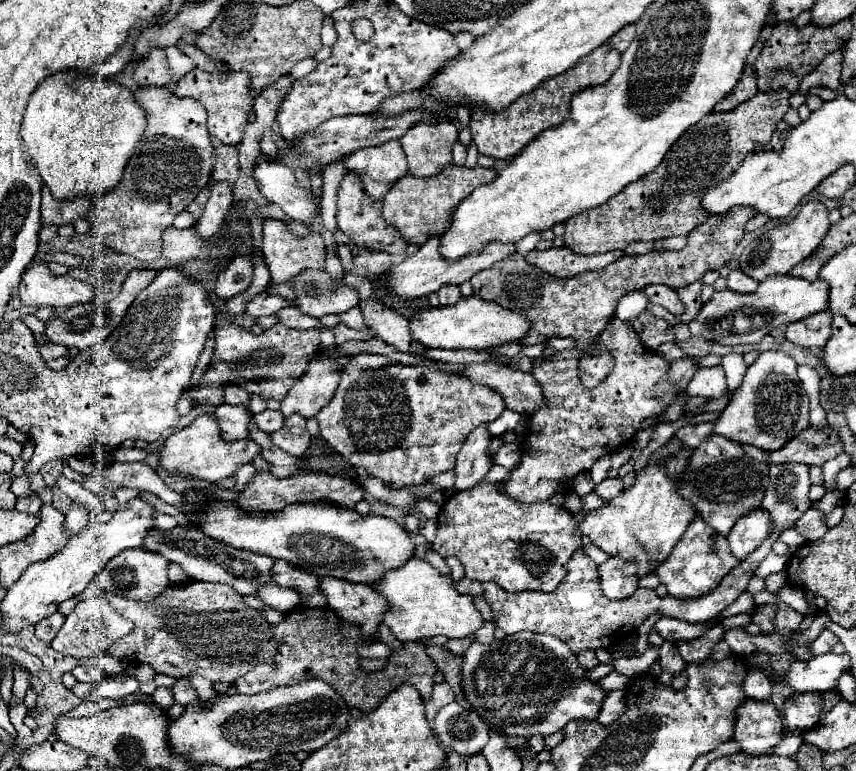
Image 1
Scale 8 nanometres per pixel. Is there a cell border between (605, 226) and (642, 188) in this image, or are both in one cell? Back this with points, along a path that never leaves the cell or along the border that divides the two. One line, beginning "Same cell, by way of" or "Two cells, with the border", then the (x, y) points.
Same cell, by way of (605, 224)

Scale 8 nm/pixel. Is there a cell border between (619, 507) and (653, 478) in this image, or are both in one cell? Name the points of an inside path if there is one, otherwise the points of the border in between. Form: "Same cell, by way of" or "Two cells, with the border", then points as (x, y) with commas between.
Same cell, by way of (635, 494)

